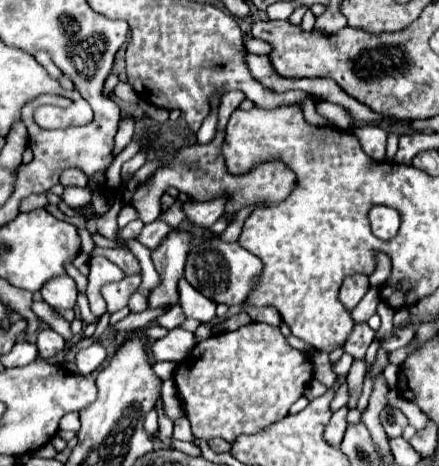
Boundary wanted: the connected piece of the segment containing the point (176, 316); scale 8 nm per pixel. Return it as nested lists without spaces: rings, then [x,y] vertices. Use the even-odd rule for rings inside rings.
[[[175,305],[175,309],[169,309],[169,311],[159,316],[157,321],[162,327],[167,327],[167,329],[175,329],[175,327],[179,327],[179,325],[185,321],[185,315],[183,315],[181,307],[179,307],[179,305]]]

